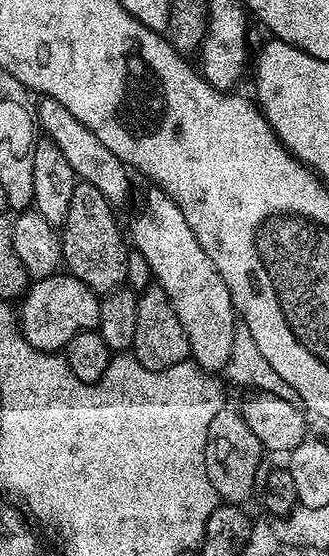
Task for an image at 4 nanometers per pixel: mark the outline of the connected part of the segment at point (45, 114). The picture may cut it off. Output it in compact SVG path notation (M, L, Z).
M40 98L37 103L37 123L42 134L51 139L57 149L61 149L65 161L73 165L76 180L93 185L93 189L101 189L101 193L105 193L105 197L113 205L126 201L127 194L131 191L131 183L127 180L127 164L122 163L113 153L109 153L109 149L101 145L101 137L96 137L89 129L85 129L85 125L81 125L81 121L77 121L77 117L73 117L73 113L69 113L69 109L61 105L61 101Z

